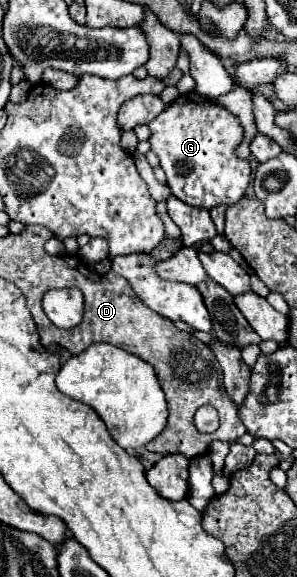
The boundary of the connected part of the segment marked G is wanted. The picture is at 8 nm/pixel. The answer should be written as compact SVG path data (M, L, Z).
M192 91L170 103L148 127L152 131L152 151L160 159L174 197L202 209L214 209L218 205L230 207L244 197L252 167L248 159L238 155L242 125L228 109Z

